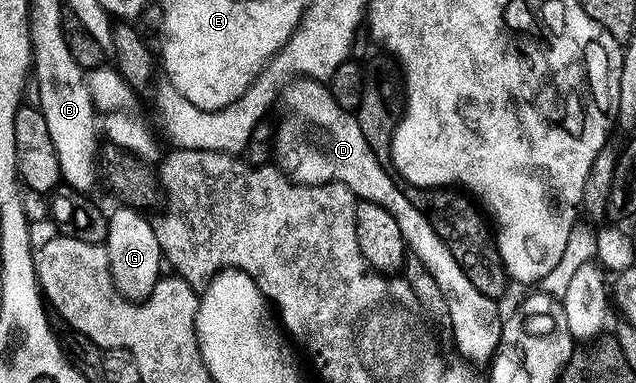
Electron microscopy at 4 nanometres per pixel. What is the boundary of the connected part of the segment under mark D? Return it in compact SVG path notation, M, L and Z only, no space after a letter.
M301 78L283 88L278 97L283 105L274 141L279 168L298 185L316 186L326 185L332 181L340 182L341 185L348 186L352 190L355 198L380 204L386 211L390 211L398 223L400 232L402 232L407 250L422 261L422 265L432 275L437 287L442 292L450 315L450 334L453 335L456 347L461 352L459 354L467 362L473 364L489 362L498 349L500 335L502 334L502 314L500 315L498 309L499 302L495 298L481 294L469 282L463 269L453 258L452 251L449 251L447 244L437 235L425 213L420 212L412 204L409 194L404 189L403 191L400 190L396 185L397 180L386 173L385 164L379 160L369 147L367 139L364 138L357 116L353 112L340 107L331 94L329 86L317 78Z

